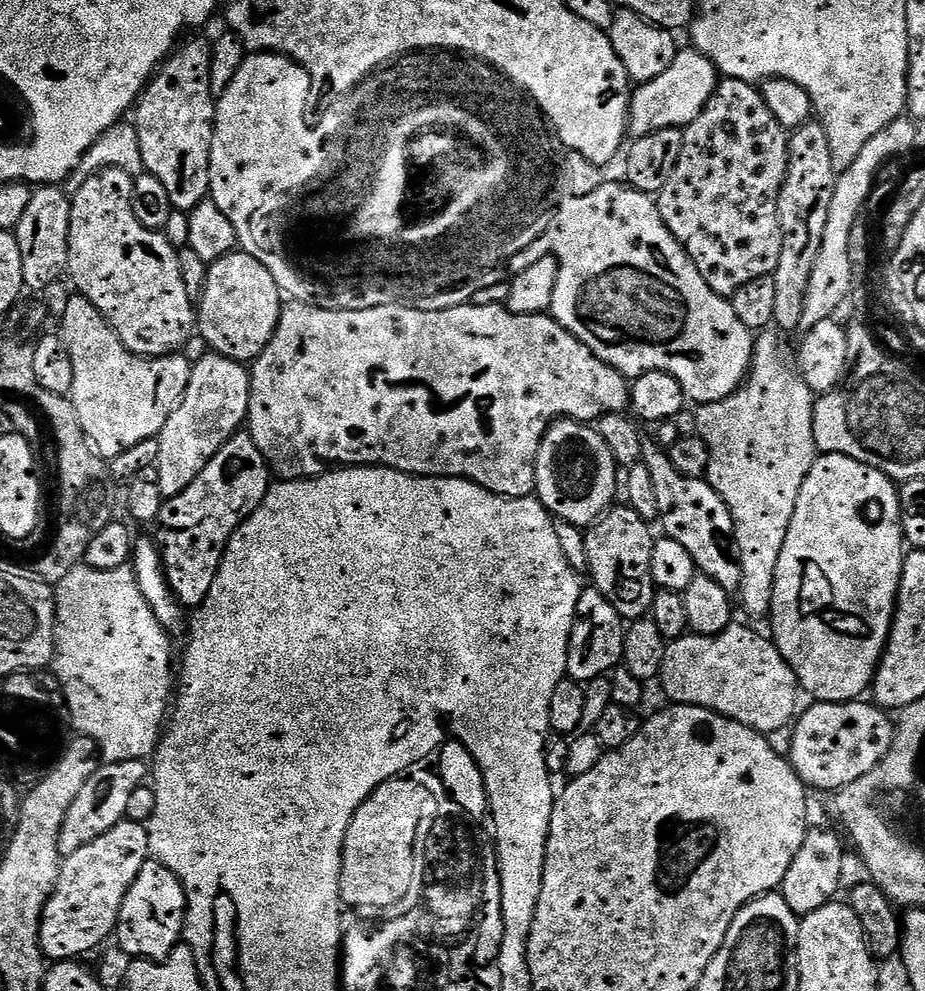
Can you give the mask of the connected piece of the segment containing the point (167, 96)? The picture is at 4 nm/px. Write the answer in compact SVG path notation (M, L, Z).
M192 40L183 44L149 80L134 108L134 127L140 140L138 151L143 171L166 186L166 194L170 194L176 206L198 188L198 182L184 182L182 188L182 182L178 182L178 164L184 162L184 166L188 166L190 178L201 179L200 167L203 164L205 167L212 155L212 133L216 123L216 100L210 86L212 50L209 41Z

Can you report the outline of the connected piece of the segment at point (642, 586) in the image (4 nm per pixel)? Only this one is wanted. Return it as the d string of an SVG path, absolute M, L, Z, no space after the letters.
M629 506L613 507L607 513L607 520L608 525L601 530L596 549L592 552L592 580L596 583L593 585L600 586L604 580L619 579L630 609L651 607L656 593L652 582L652 555L657 537L652 536L652 528Z

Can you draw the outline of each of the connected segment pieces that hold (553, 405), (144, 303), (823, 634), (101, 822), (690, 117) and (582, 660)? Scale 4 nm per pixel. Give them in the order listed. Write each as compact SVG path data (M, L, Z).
M469 302L460 308L447 308L441 312L424 312L420 308L378 306L374 310L353 308L337 310L317 308L315 303L292 304L283 309L280 327L272 343L257 356L250 368L252 393L248 403L247 431L258 450L268 461L277 477L298 480L324 475L333 466L379 466L409 472L412 476L456 476L469 480L494 494L505 498L528 498L536 491L536 459L540 444L549 428L557 420L599 422L630 408L630 384L618 370L611 368L607 359L595 356L588 344L578 342L548 314L520 315L496 304Z
M107 167L97 171L71 197L70 258L67 275L76 283L75 291L85 296L106 318L118 338L136 356L168 358L191 336L198 324L194 300L188 297L188 284L180 269L180 256L172 249L163 231L155 232L142 222L136 213L134 176L122 168Z
M833 450L829 456L817 455L798 494L792 525L778 558L780 570L804 568L800 601L796 604L796 616L788 620L792 632L787 632L787 622L780 620L774 635L775 646L792 667L799 687L803 691L805 688L813 701L847 704L849 700L860 700L863 692L865 695L871 689L888 646L888 633L892 631L905 555L902 497L892 477L839 450Z
M142 760L130 762L103 763L99 765L91 778L84 784L78 798L72 800L63 820L63 832L60 834L60 845L65 853L76 852L84 844L96 841L104 833L108 833L114 825L125 819L128 813L130 795L150 774L149 765Z
M677 51L671 67L648 84L639 85L632 94L630 132L633 137L650 136L666 128L685 129L693 124L707 109L708 103L718 92L718 71L701 52Z
M584 590L580 593L576 607L576 625L572 627L572 637L568 640L566 676L567 679L577 682L589 682L588 680L596 680L604 675L607 677L613 670L621 667L626 656L626 627L624 628L619 610L600 590L592 591L596 592Z

